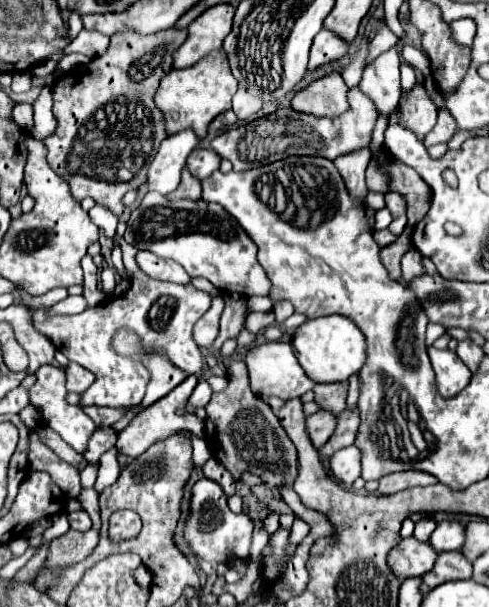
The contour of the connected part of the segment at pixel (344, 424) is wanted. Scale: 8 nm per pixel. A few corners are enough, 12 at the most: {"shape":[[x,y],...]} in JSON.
{"shape":[[345,409],[339,415],[335,435],[323,449],[331,457],[339,449],[353,445],[359,413]]}

